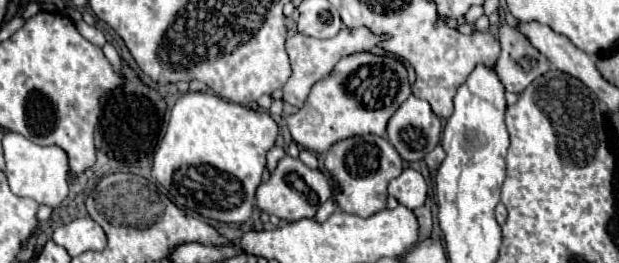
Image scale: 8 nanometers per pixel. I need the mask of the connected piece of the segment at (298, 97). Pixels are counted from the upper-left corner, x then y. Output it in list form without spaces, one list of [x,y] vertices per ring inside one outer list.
[[[361,27],[361,29],[341,29],[331,39],[305,37],[301,33],[291,35],[287,39],[287,53],[289,53],[289,59],[291,59],[293,73],[283,87],[283,101],[291,103],[293,107],[301,107],[305,103],[305,97],[309,95],[309,89],[313,87],[313,81],[319,81],[321,77],[327,77],[341,57],[351,55],[351,53],[359,53],[359,51],[369,51],[373,47],[377,47],[377,37],[373,37],[373,33],[369,33],[369,29],[365,29],[365,27]]]

